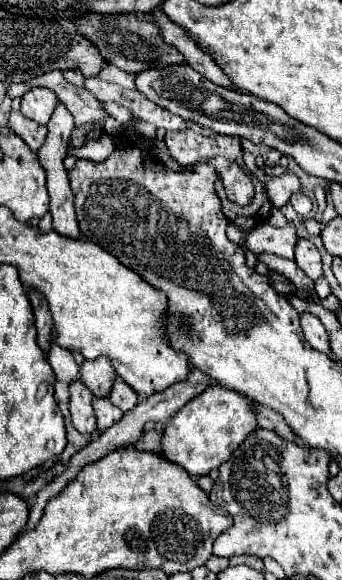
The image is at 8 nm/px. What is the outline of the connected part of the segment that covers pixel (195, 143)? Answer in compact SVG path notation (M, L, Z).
M191 124L191 128L187 128L185 132L167 132L165 144L171 156L185 166L207 162L215 156L223 156L237 162L239 166L245 166L239 136L219 136L217 132L201 128L197 124Z

